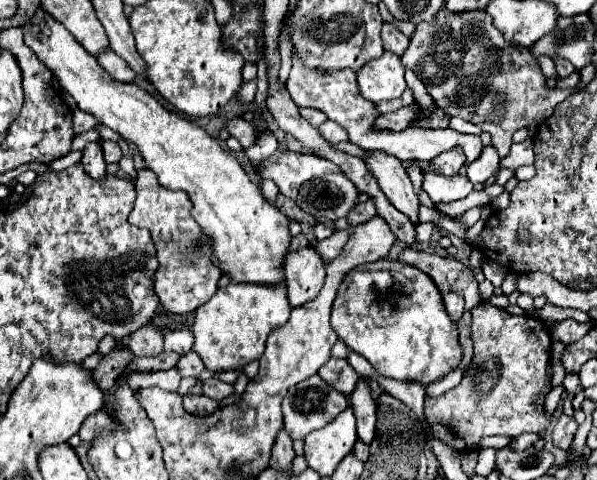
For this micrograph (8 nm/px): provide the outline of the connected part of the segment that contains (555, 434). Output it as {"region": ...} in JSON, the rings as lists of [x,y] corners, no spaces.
{"region":[[[562,413],[560,419],[558,419],[558,423],[554,425],[554,431],[552,431],[552,441],[554,441],[554,445],[560,447],[560,449],[568,449],[570,443],[572,443],[572,439],[574,439],[576,427],[578,427],[578,425],[576,425],[574,417],[568,417],[566,413]]]}

